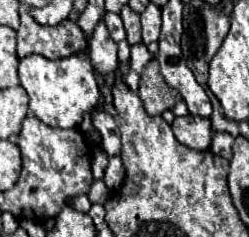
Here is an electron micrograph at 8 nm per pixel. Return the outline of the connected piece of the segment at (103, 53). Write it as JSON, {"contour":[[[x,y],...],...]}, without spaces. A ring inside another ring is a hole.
{"contour":[[[103,20],[93,30],[93,36],[91,36],[91,42],[89,42],[89,58],[91,58],[93,68],[99,70],[101,74],[115,70],[117,64],[119,64],[117,44],[109,36],[109,30],[107,30]]]}

